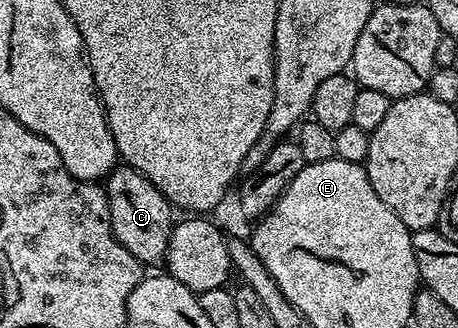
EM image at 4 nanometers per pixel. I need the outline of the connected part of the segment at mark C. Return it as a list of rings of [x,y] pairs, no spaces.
[[[117,164],[106,178],[106,192],[110,207],[110,227],[112,233],[138,259],[140,264],[151,267],[165,260],[168,251],[168,240],[174,224],[174,206],[166,200],[133,165]]]

